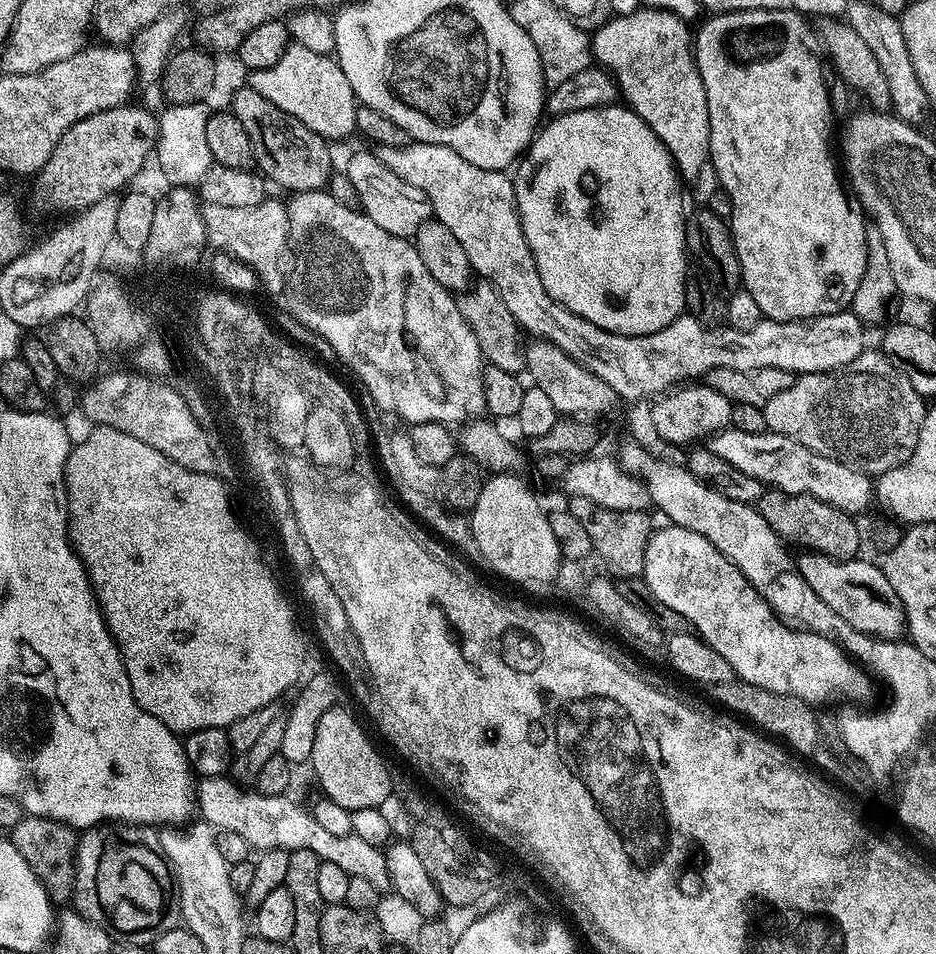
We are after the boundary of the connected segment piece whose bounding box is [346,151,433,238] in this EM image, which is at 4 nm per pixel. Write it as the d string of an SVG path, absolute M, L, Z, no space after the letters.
M375 151L354 153L348 160L346 171L350 182L354 182L356 198L364 215L369 216L374 222L378 222L378 226L382 226L382 230L386 230L386 234L412 238L423 224L427 224L433 219L432 207L426 194L422 194L422 190L410 186L410 182L398 178L398 174L394 174L394 170L390 170L380 161L379 155Z

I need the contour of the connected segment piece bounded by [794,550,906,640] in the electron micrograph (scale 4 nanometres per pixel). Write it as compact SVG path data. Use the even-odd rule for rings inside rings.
M804 550L801 553L801 556L795 557L795 571L799 572L800 577L806 582L806 586L810 586L810 590L814 590L814 594L818 594L818 598L822 598L822 602L826 606L830 606L830 610L834 610L834 614L838 614L838 618L842 618L854 630L878 636L883 640L898 640L905 635L904 607L898 594L894 594L894 586L890 586L883 567L879 563L871 564L870 561L863 560L863 558L835 560L822 555L821 552L811 550Z

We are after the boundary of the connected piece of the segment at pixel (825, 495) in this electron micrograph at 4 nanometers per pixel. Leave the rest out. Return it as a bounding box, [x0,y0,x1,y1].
[706,426,874,514]

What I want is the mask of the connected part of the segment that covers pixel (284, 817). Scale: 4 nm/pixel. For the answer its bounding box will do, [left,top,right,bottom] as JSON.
[194,775,389,892]

